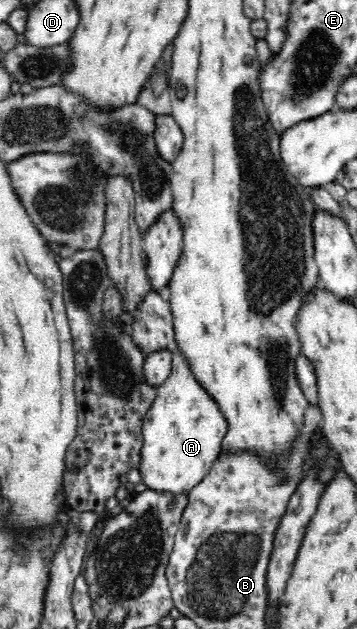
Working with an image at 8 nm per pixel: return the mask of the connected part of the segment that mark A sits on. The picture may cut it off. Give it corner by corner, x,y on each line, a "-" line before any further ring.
176,343
169,350
170,374
156,388
156,397
151,407
146,411
142,423
144,443
138,469
147,488
171,492
190,492
191,488
209,473
209,468
222,452
221,447
223,447
224,438
227,436
229,424
227,418
221,412
221,406
215,402
215,398
195,378
185,352

